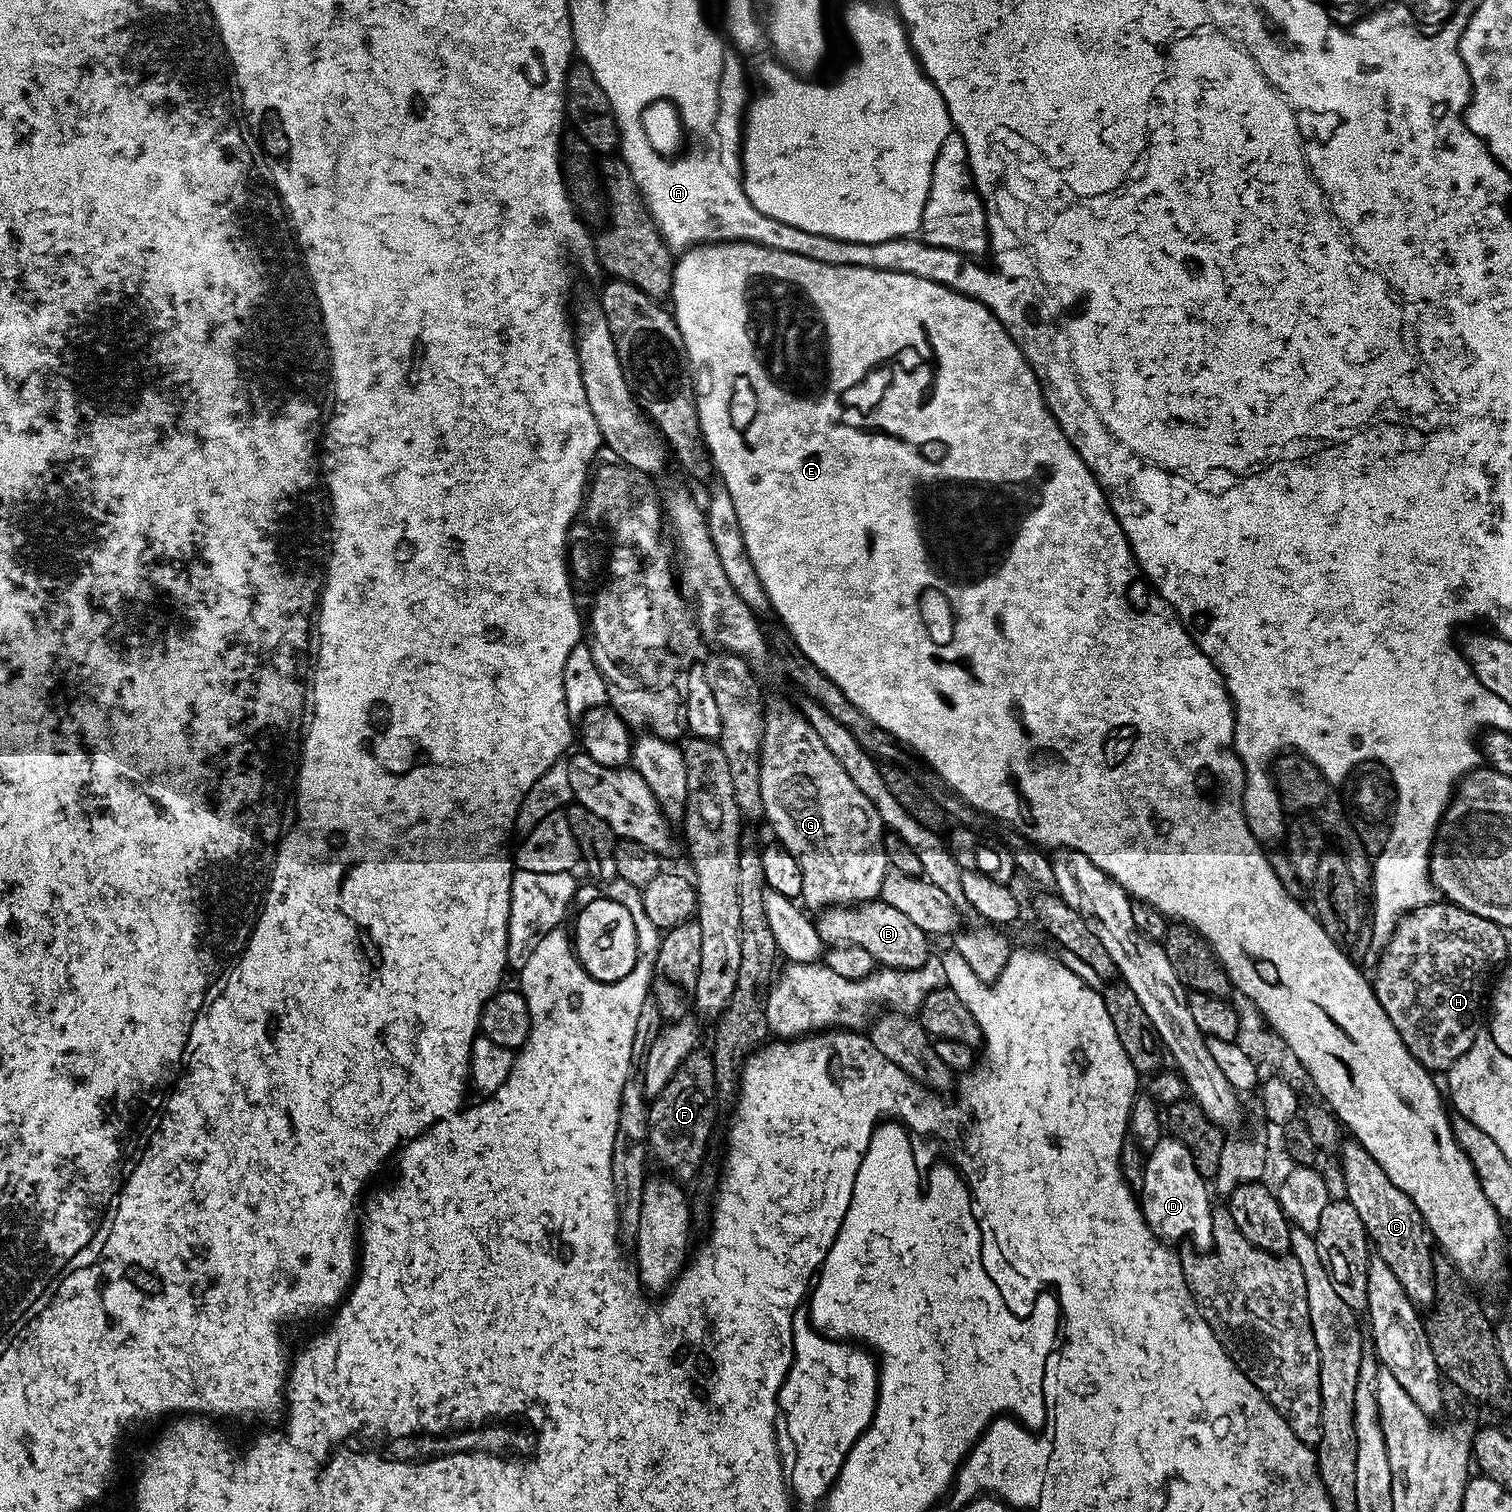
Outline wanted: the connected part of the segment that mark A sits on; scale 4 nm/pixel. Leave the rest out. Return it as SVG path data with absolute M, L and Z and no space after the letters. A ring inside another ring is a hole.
M665 98L662 100L654 100L649 102L646 106L646 110L641 114L642 118L642 126L644 127L641 132L638 132L638 124L636 122L630 122L630 124L626 124L626 120L622 120L619 118L620 114L614 114L614 118L616 119L616 125L620 127L620 142L618 145L618 155L621 160L626 162L626 166L630 170L630 174L634 174L634 182L638 182L638 190L644 196L644 205L648 207L649 214L654 218L654 222L660 228L660 233L662 234L662 238L666 243L668 243L668 247L673 250L683 250L685 248L691 248L694 244L722 244L725 240L749 240L750 242L754 242L755 244L764 244L767 248L777 248L778 250L786 250L787 252L792 252L794 250L798 250L798 254L802 254L803 256L809 256L810 250L806 250L806 246L802 246L800 244L800 238L802 238L803 231L802 230L789 230L789 228L780 227L780 225L776 225L772 219L762 218L762 215L755 215L754 210L756 209L754 206L750 206L750 202L740 191L740 187L742 187L742 176L741 174L734 174L730 168L716 168L714 164L699 164L698 156L696 152L690 151L685 154L685 156L676 156L675 159L668 158L671 157L671 152L676 152L680 148L680 143L684 140L684 132L686 133L686 125L684 121L681 119L681 109L677 107L675 103L672 102L671 99ZM661 156L665 157L664 159L664 168L658 164L658 158Z

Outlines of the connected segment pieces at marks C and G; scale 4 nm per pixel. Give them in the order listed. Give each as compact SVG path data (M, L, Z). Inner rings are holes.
M1348 1142L1340 1152L1340 1160L1344 1163L1343 1195L1358 1210L1358 1218L1362 1218L1368 1229L1368 1239L1374 1247L1375 1255L1380 1256L1405 1288L1409 1299L1417 1306L1435 1305L1436 1283L1434 1282L1433 1245L1429 1233L1424 1227L1422 1214L1414 1206L1414 1202L1374 1162L1374 1158L1361 1144Z
M780 700L767 701L763 709L760 772L763 819L776 831L775 839L798 864L802 878L801 897L809 909L831 910L837 906L855 906L879 897L880 886L890 871L884 853L885 826L870 798L866 798L846 774L838 758L826 745L803 713Z

